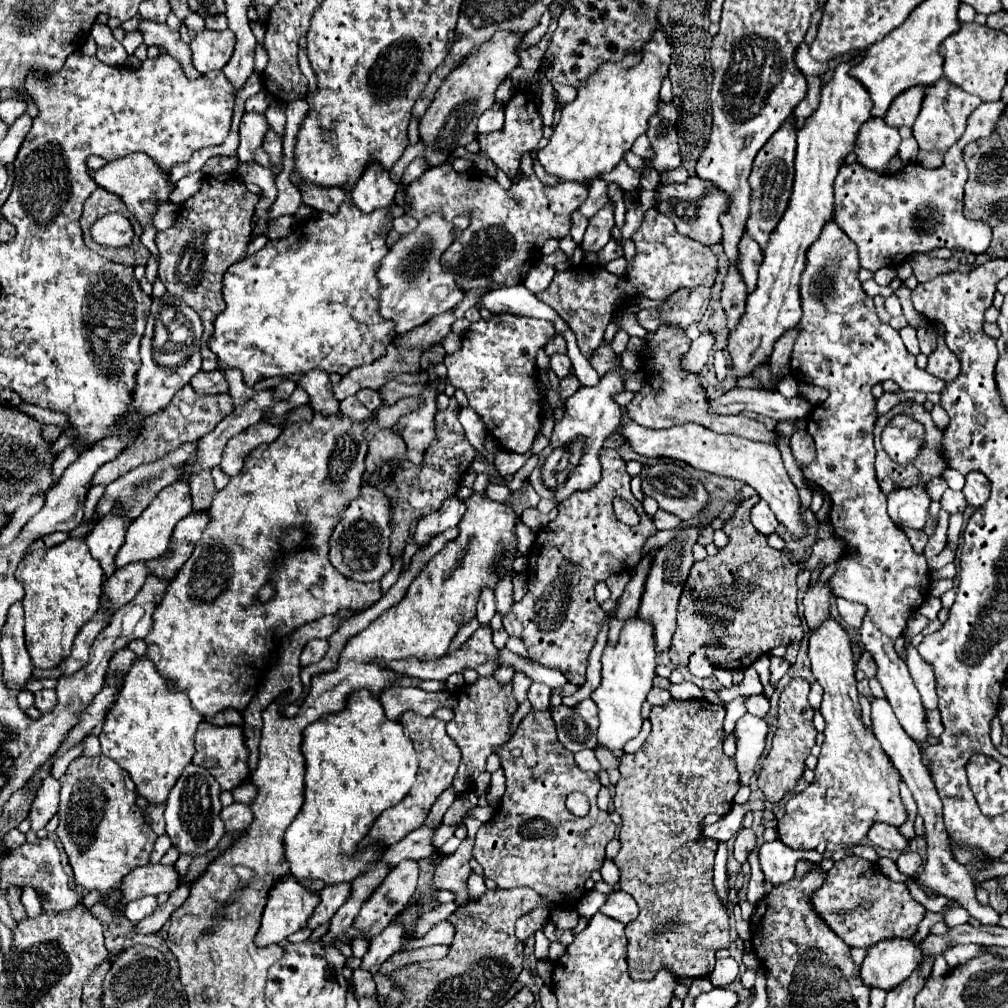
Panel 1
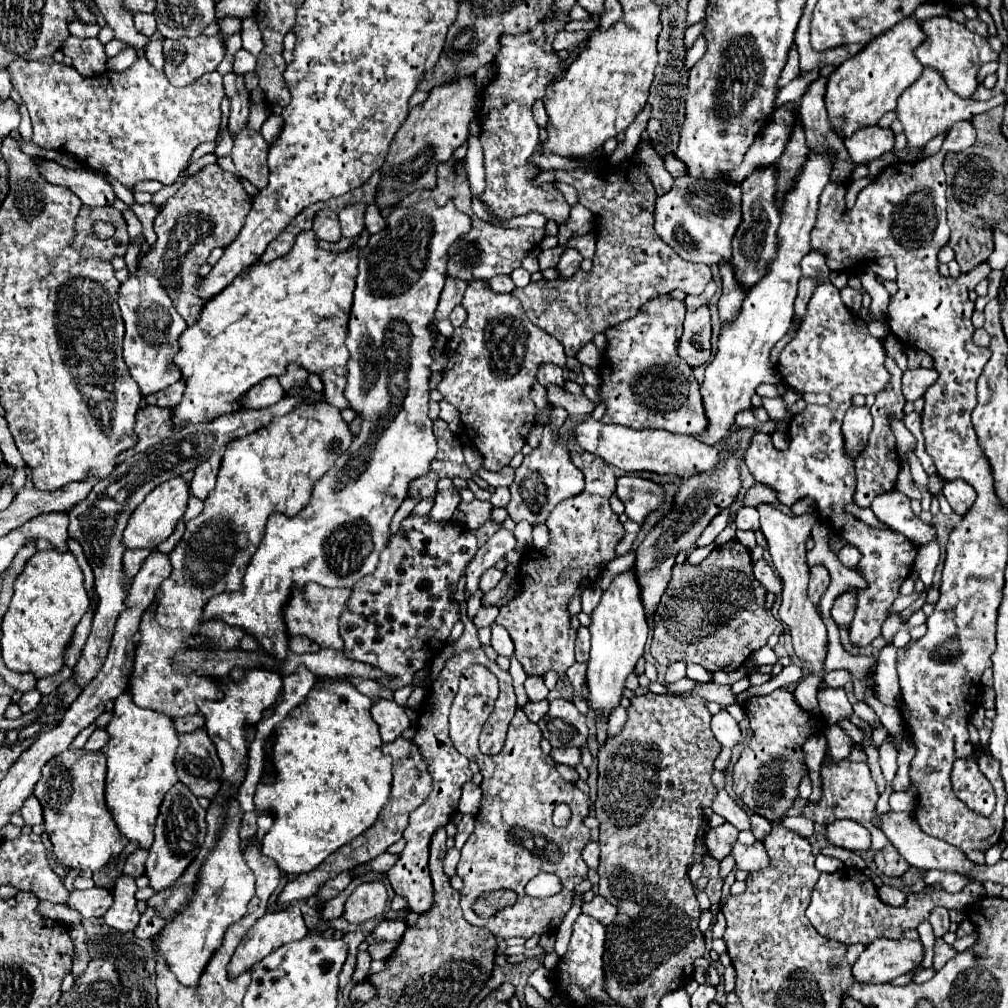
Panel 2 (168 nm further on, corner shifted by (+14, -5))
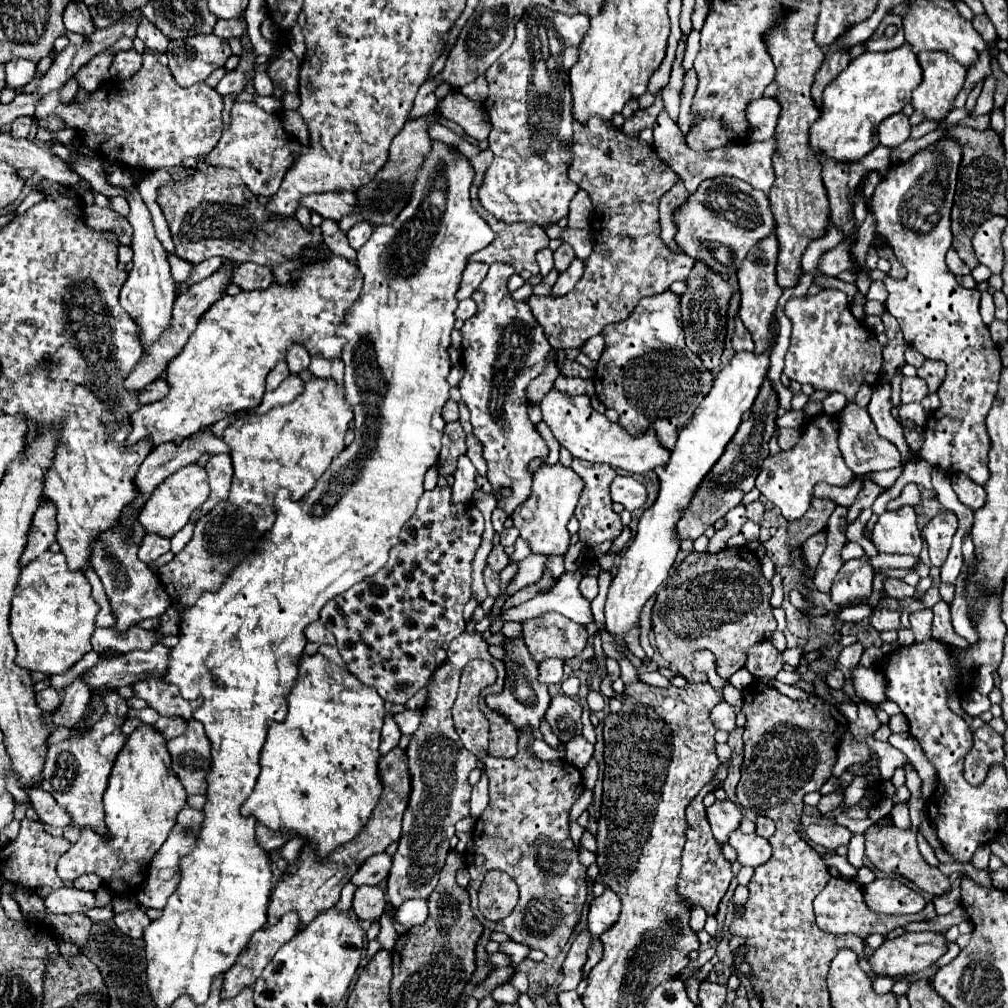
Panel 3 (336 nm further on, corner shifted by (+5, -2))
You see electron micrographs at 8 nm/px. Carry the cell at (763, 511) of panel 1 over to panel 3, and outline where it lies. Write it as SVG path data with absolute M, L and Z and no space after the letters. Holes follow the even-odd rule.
M757 500L757 502L751 502L751 504L747 504L745 508L747 508L747 518L749 518L751 522L755 522L755 524L761 524L761 522L763 522L765 508L763 508L763 504L761 504L759 500Z

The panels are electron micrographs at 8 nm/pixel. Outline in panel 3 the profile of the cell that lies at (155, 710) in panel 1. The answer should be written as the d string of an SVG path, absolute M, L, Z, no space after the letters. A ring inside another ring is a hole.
M153 724L137 726L115 760L109 776L109 788L103 796L105 824L111 832L111 842L103 844L91 828L85 828L79 840L59 858L59 878L73 882L83 876L83 872L93 872L115 894L135 896L139 886L145 882L151 858L167 840L185 800L187 792L171 770L171 754L167 750L165 736Z

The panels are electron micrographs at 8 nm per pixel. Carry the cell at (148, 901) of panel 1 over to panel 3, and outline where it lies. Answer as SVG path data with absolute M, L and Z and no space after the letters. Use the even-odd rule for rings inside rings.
M127 910L127 912L119 912L115 914L115 924L117 928L131 936L131 938L141 938L143 936L143 930L151 924L149 916L143 912L143 910Z

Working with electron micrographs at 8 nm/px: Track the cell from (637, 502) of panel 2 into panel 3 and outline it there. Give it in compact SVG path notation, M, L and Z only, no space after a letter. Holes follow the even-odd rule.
M617 476L611 484L611 496L613 502L621 502L625 510L635 512L647 502L647 488L631 476Z

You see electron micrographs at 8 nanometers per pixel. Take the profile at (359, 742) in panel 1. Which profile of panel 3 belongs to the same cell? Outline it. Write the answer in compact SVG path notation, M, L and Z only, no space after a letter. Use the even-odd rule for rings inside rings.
M321 654L303 656L299 662L299 678L287 696L289 714L283 722L269 724L267 742L261 752L261 774L245 808L273 832L293 832L311 846L317 860L327 858L341 842L351 842L367 824L371 810L379 802L383 782L379 782L379 742L385 718L383 698L363 686L345 668L329 662Z

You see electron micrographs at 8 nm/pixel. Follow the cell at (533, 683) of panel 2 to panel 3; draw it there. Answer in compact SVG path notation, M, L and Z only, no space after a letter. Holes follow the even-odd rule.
M549 658L547 662L539 664L539 682L543 682L545 686L551 684L559 684L563 680L563 660L557 658Z

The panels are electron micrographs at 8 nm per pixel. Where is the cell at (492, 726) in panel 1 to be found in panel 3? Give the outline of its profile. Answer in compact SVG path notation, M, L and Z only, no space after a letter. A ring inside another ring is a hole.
M463 632L459 638L455 638L447 650L447 660L435 670L433 682L429 686L429 696L423 706L423 718L421 726L413 734L407 756L409 756L409 772L411 772L411 800L403 816L403 834L399 840L399 850L393 856L393 866L387 878L387 896L389 902L399 908L409 898L421 898L427 900L429 894L435 890L439 882L439 872L445 864L445 854L449 850L449 840L455 834L457 820L469 816L469 796L471 796L471 784L467 780L469 772L477 766L475 754L463 748L453 720L451 720L451 708L457 698L459 690L459 676L463 666L473 658L487 658L493 662L497 670L495 684L481 691L479 707L490 722L489 754L499 758L511 758L517 754L517 730L507 722L502 715L491 711L485 704L488 694L500 693L504 689L505 662L499 658L493 658L487 650L485 638L475 632L467 634Z

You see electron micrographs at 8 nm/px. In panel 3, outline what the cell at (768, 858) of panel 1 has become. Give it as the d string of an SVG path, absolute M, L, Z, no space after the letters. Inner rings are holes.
M735 830L729 836L729 844L735 848L741 866L757 868L771 858L771 844L757 834L743 834L741 830Z

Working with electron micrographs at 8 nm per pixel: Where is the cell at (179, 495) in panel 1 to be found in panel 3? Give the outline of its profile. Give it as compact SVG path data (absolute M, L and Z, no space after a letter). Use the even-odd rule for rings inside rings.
M197 464L179 468L153 490L151 498L139 512L139 524L143 526L147 534L159 534L163 538L173 538L189 522L189 516L193 514L193 510L199 508L207 500L207 496L209 496L209 484L207 484L205 470L199 468Z

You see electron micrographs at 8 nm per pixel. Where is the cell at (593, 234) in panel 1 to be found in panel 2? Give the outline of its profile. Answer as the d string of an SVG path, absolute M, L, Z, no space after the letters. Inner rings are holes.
M566 249L560 257L560 263L556 267L558 271L558 277L560 279L568 279L572 277L578 269L580 269L580 263L582 263L582 255L576 251L576 249Z

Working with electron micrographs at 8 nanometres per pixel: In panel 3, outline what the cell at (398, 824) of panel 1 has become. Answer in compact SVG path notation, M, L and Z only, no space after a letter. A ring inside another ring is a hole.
M399 746L393 748L389 754L381 756L381 778L383 778L383 794L379 800L379 806L373 810L367 826L363 832L353 840L343 844L339 850L331 852L323 862L317 862L311 850L305 846L297 862L289 862L285 870L285 878L279 880L267 914L267 926L277 924L277 920L285 912L297 912L301 918L301 928L309 922L313 922L323 910L329 910L335 906L335 902L341 896L341 888L351 880L351 876L357 872L357 868L373 854L385 852L385 848L401 838L401 820L403 812L407 810L409 794L411 794L411 774L407 772L407 754Z

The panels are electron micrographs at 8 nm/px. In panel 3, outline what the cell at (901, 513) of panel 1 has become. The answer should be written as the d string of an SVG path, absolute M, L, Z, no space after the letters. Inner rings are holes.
M941 512L929 520L923 528L923 538L929 546L929 558L933 566L941 566L949 554L951 538L957 532L957 516L953 512Z

